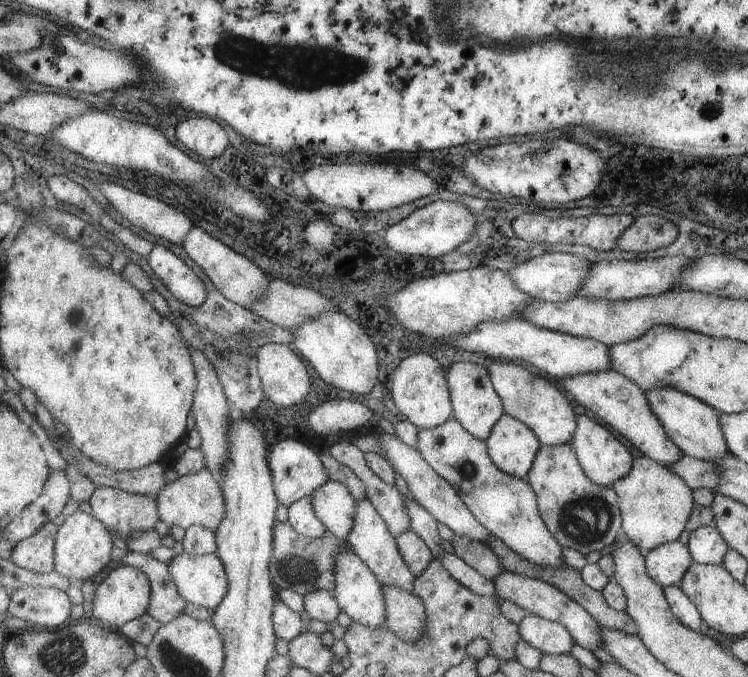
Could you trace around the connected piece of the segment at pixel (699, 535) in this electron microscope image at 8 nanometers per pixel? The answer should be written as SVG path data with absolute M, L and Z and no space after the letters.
M713 524L691 531L686 546L692 561L699 565L722 565L729 550Z

